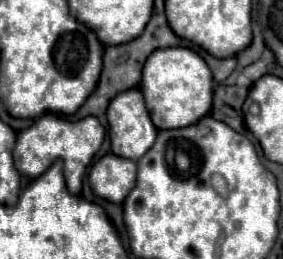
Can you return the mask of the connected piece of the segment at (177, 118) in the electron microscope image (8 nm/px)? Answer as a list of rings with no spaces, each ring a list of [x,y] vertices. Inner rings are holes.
[[[187,47],[157,49],[149,55],[143,67],[141,93],[157,129],[181,129],[197,123],[197,119],[211,111],[213,75],[207,63]]]

